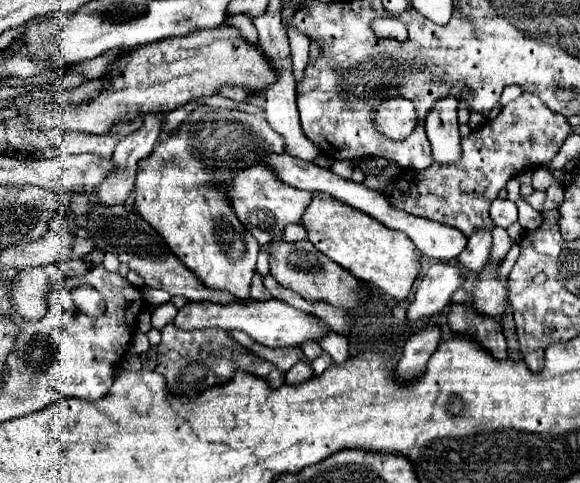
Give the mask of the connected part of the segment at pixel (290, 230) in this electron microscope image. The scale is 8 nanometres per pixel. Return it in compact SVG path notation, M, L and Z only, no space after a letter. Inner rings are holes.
M288 225L284 229L284 235L280 241L286 241L286 243L296 243L296 241L302 241L306 239L306 231L302 225Z

